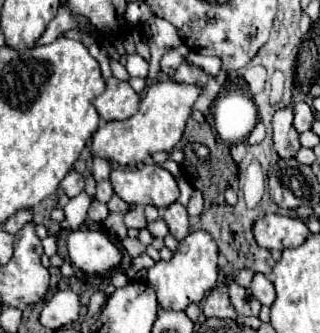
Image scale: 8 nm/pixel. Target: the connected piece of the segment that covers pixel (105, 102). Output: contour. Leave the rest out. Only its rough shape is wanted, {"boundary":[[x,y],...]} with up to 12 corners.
{"boundary":[[111,77],[93,101],[105,121],[137,113],[139,95]]}

